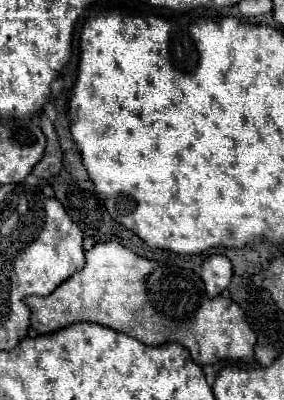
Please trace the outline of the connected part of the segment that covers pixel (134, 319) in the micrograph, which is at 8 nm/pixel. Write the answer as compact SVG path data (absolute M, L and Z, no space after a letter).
M118 241L96 243L90 251L86 251L84 269L68 277L54 293L46 297L28 295L24 297L24 303L30 307L30 313L32 313L30 323L38 333L52 333L56 329L62 329L78 321L90 321L90 323L110 327L118 333L130 335L144 345L162 345L172 341L182 343L198 365L216 363L218 359L242 359L244 363L250 363L254 359L256 335L246 323L244 311L238 307L238 303L222 295L210 299L204 291L204 283L198 273L144 259L132 253L130 249L122 247Z

